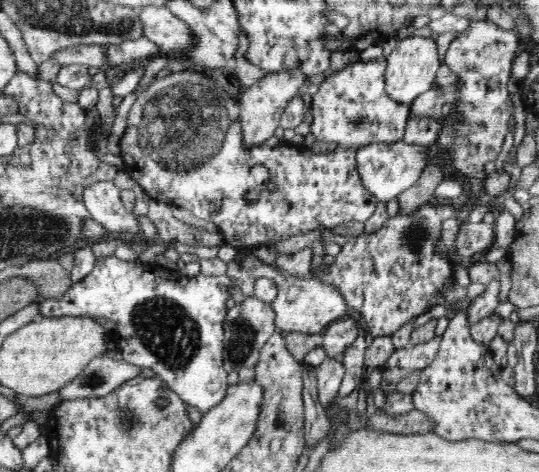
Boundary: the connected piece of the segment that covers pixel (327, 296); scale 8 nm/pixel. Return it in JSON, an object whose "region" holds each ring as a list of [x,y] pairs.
{"region":[[[252,253],[242,260],[241,268],[245,275],[252,274],[260,278],[264,276],[275,281],[277,296],[270,304],[275,313],[275,327],[278,327],[282,334],[287,332],[322,334],[332,322],[347,317],[348,305],[345,303],[343,295],[333,284],[326,284],[317,277],[311,276],[305,279],[296,276],[285,278],[280,272],[276,272],[272,266],[258,260]]]}

